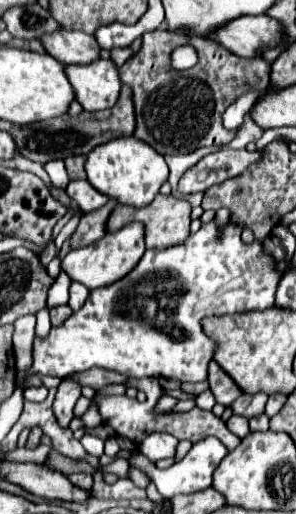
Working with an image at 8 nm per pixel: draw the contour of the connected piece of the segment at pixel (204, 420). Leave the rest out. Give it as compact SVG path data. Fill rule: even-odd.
M150 382L148 384L148 398L146 402L138 402L136 398L128 398L128 396L98 396L98 408L100 414L104 418L104 422L108 426L114 428L114 432L122 438L128 438L134 446L140 446L140 442L152 434L152 432L168 432L172 436L176 436L178 440L190 440L190 442L198 442L206 436L216 436L228 450L234 450L240 444L240 438L236 434L232 434L224 420L214 416L212 412L200 410L200 408L192 408L190 412L156 412L156 404L162 398L162 390L158 382Z

